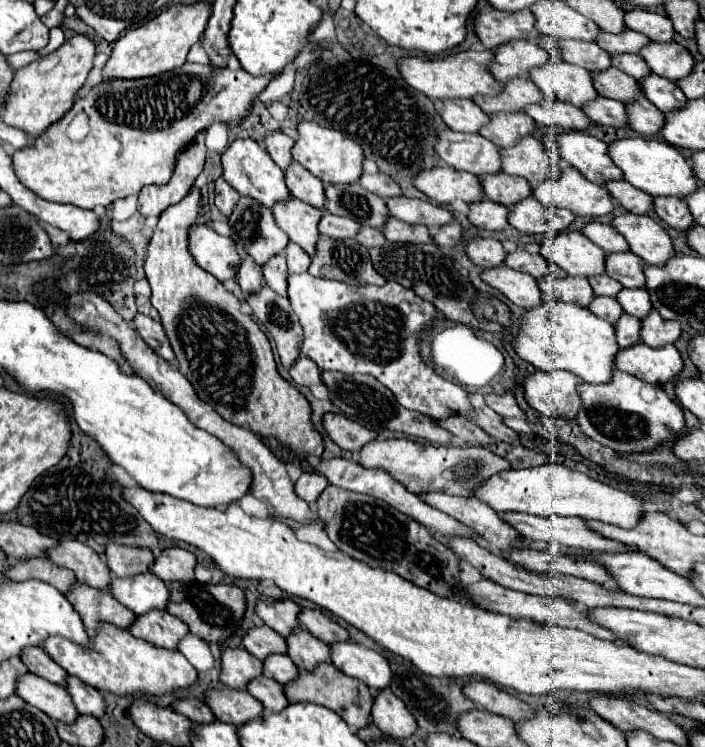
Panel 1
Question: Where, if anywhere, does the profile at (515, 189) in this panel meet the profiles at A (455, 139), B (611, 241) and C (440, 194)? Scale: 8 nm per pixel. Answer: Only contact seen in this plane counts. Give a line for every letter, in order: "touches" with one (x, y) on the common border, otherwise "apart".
A: touches (491, 173)
B: apart
C: touches (482, 188)

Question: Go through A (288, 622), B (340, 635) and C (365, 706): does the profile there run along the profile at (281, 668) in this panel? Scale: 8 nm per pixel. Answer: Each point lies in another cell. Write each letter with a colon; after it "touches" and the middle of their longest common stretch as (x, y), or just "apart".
A: apart
B: apart
C: touches (293, 680)

